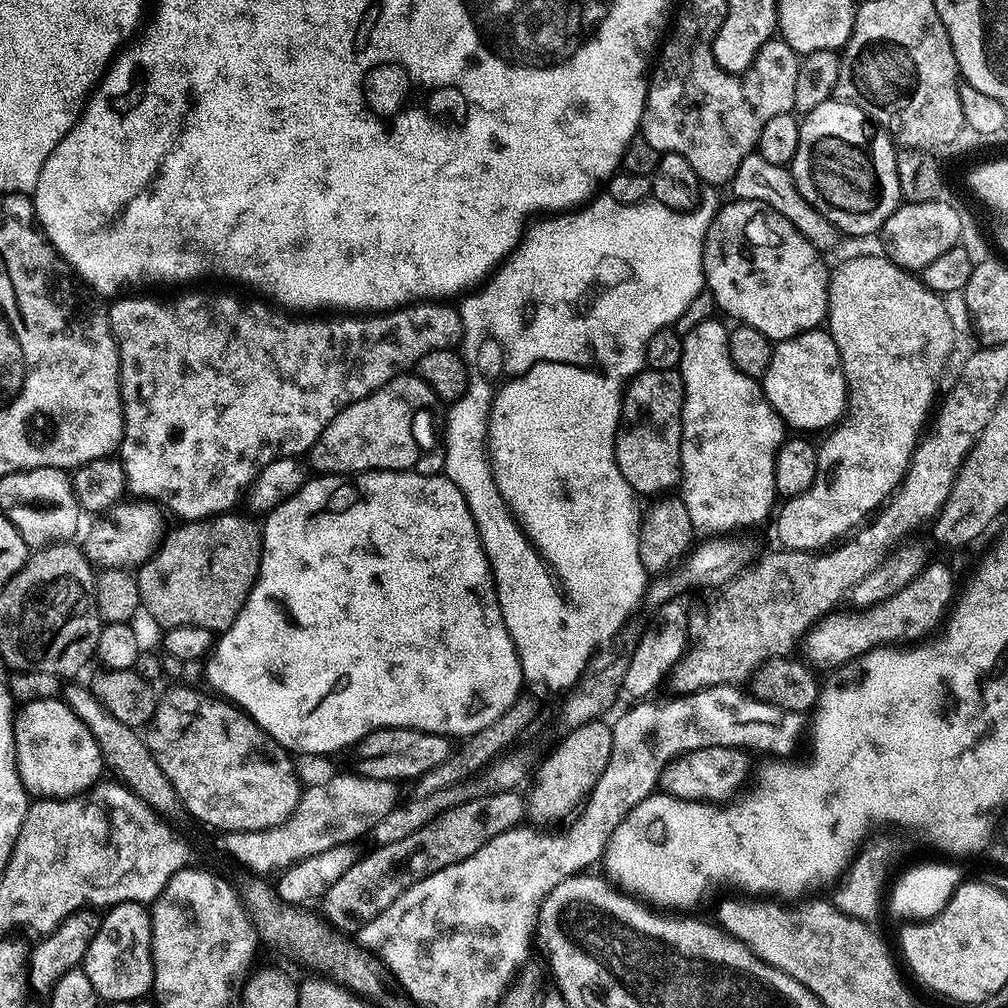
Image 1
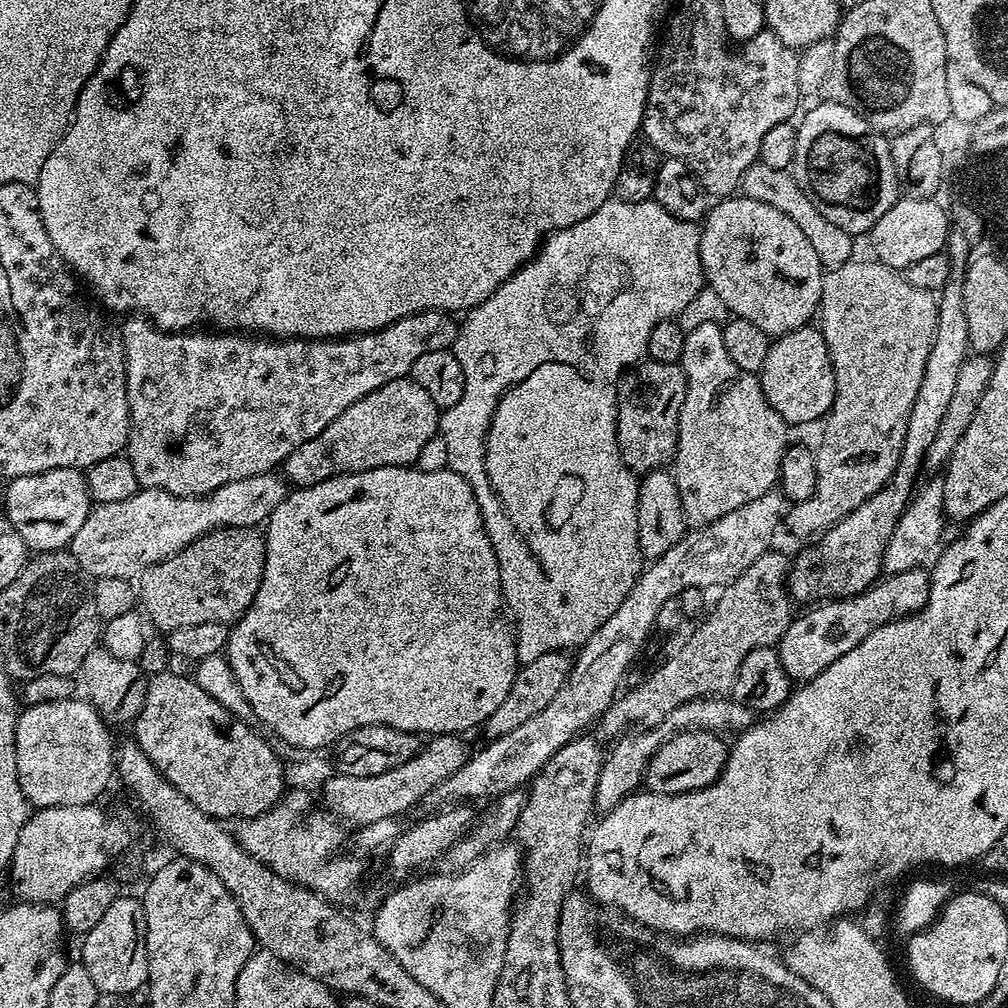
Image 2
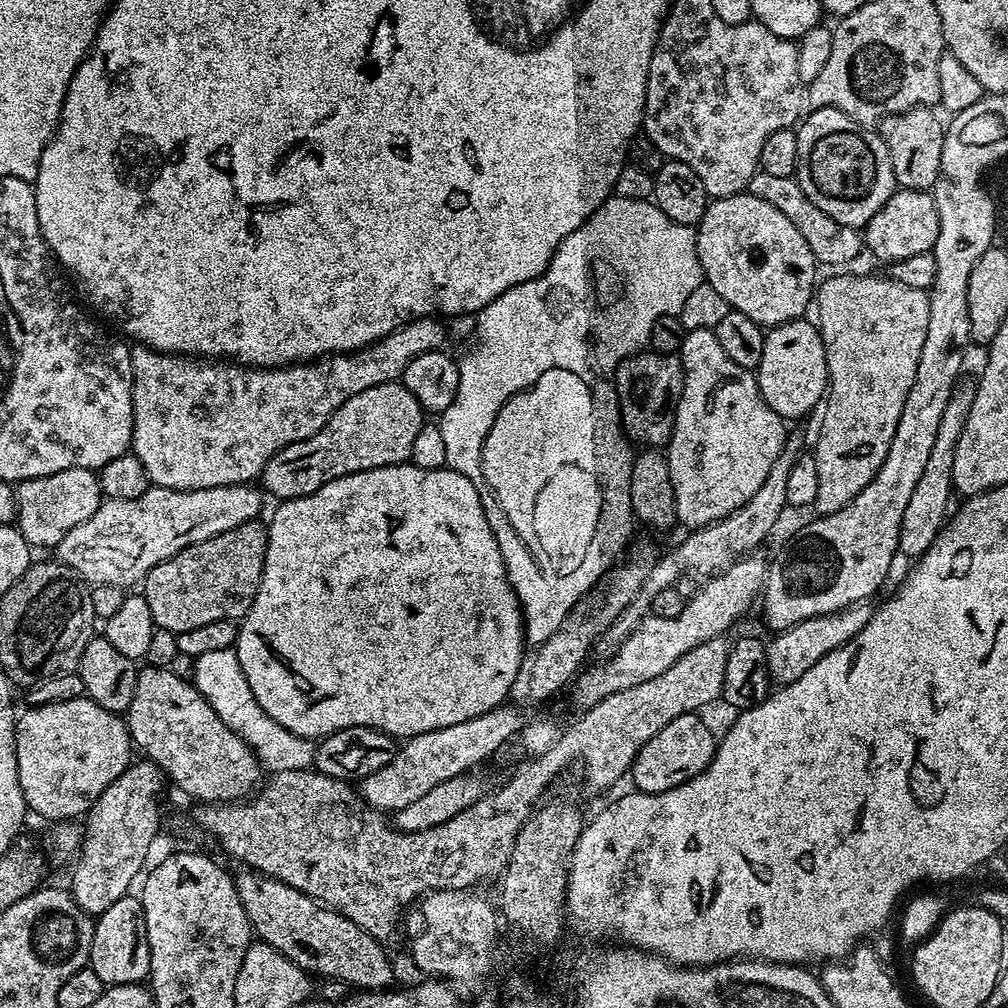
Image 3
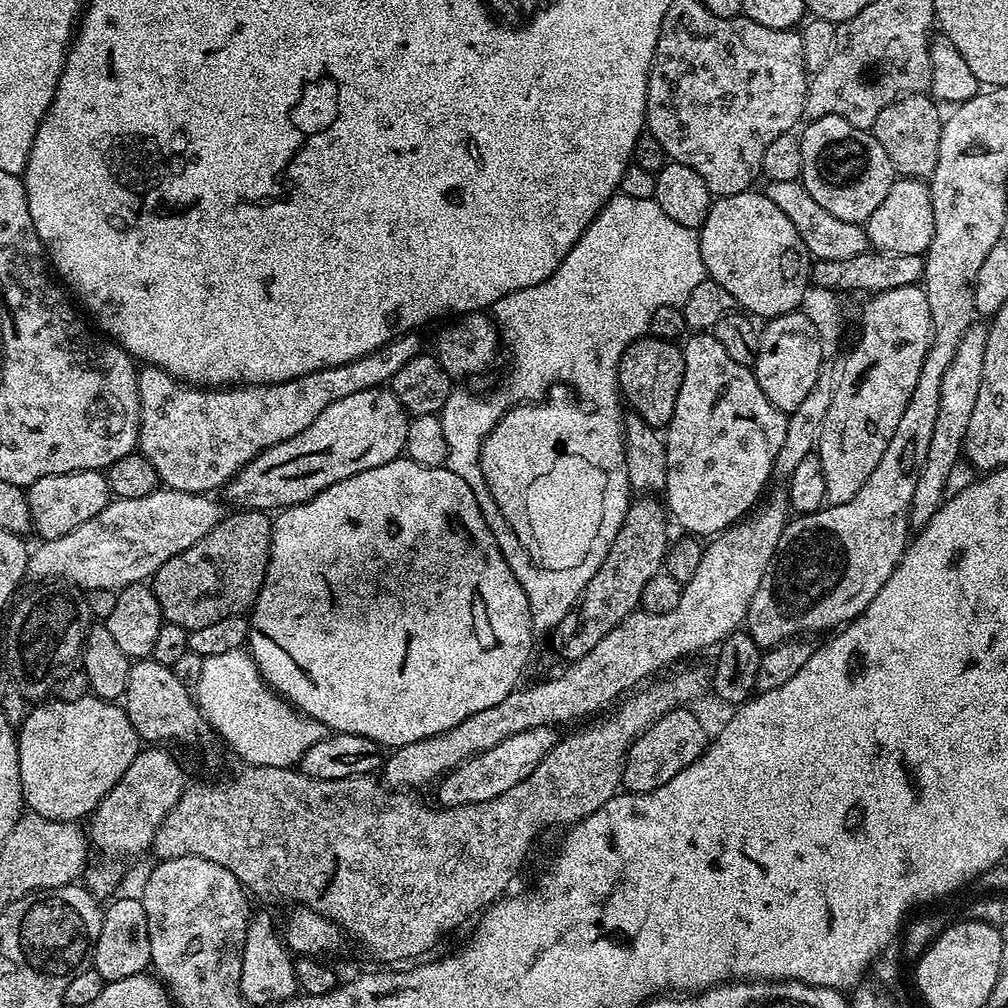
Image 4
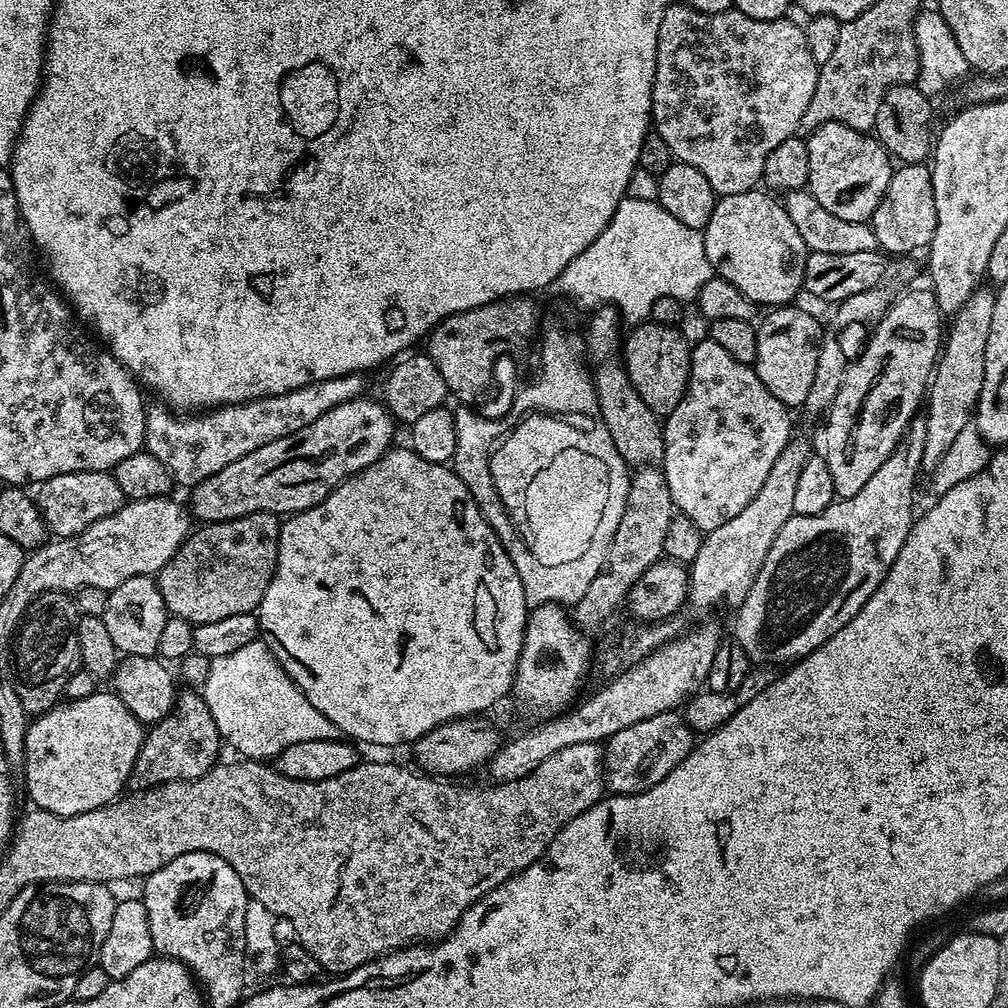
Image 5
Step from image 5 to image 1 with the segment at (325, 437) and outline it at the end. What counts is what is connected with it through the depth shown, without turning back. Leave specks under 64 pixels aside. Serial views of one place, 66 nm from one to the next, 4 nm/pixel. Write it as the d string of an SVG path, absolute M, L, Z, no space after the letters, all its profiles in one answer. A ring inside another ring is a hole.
M396 376L386 386L366 398L346 406L322 430L306 453L306 464L313 473L353 477L362 472L407 472L415 469L422 445L416 441L416 412L434 397L421 376Z

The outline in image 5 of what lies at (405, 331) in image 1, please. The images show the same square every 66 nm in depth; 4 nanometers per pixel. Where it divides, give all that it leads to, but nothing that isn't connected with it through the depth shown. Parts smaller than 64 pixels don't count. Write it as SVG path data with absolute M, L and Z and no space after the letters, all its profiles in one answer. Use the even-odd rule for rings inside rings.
M354 372L338 378L314 380L311 384L298 390L290 390L286 394L245 400L243 404L223 404L220 408L204 410L199 414L177 414L163 403L149 403L144 413L144 448L150 454L154 454L154 458L158 458L162 466L166 466L166 470L177 485L195 486L210 478L210 474L218 474L222 466L238 462L238 458L250 454L250 450L258 450L258 446L266 446L266 442L274 442L278 438L286 438L286 434L294 434L302 430L302 426L310 426L314 418L322 418L326 410L334 410L334 406L342 406L346 402L363 397L364 379L361 373Z

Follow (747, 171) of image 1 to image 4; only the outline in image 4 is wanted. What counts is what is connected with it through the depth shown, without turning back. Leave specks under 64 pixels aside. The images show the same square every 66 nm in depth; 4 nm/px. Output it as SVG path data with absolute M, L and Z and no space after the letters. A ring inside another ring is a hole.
M769 180L766 194L770 202L774 202L774 206L778 206L778 210L782 210L786 218L790 218L794 230L798 230L798 238L806 242L809 257L816 260L853 259L869 251L867 227L864 224L842 222L842 218L834 218L830 210L822 210L822 206L818 206L818 202L810 198L806 186L800 180Z

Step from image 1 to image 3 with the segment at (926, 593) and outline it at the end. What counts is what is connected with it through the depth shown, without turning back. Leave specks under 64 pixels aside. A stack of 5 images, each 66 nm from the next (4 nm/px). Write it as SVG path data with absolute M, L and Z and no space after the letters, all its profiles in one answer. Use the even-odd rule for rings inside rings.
M868 602L851 604L849 608L822 614L818 618L806 618L806 622L798 622L784 632L775 633L771 637L773 640L769 639L766 644L771 683L783 686L798 682L798 678L802 678L802 674L806 674L806 670L810 670L810 666L818 662L818 658L826 658L830 650L838 650L838 646L850 642L850 638L854 638L854 634L858 634L858 630L862 630L862 626L870 622L873 611L873 605Z

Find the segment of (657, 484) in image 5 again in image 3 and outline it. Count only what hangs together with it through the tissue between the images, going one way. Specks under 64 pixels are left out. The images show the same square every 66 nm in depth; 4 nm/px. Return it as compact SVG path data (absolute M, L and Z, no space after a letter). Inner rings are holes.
M635 540L627 545L622 559L608 569L604 579L570 610L562 626L554 630L546 642L525 651L518 666L518 674L514 674L514 686L510 686L508 691L508 700L513 705L540 704L543 700L550 699L555 692L562 691L567 684L569 687L585 667L584 659L587 658L588 651L594 648L601 634L619 618L622 610L634 602L646 578L650 578L650 570L658 559L658 551L650 541Z

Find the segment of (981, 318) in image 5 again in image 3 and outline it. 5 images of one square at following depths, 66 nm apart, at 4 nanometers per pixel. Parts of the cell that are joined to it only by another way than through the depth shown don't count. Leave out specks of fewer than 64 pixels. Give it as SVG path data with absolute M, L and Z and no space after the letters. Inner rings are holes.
M957 383L950 394L950 402L946 402L946 411L942 413L942 422L938 422L938 434L934 434L934 447L930 449L930 458L926 458L926 466L922 470L922 478L918 478L918 486L914 486L914 494L910 494L910 502L902 514L902 530L898 534L899 551L911 558L919 558L932 545L934 538L946 523L950 507L948 503L954 497L952 475L954 474L954 450L958 438L962 438L962 426L966 426L966 414L970 414L970 406L974 406L975 383Z

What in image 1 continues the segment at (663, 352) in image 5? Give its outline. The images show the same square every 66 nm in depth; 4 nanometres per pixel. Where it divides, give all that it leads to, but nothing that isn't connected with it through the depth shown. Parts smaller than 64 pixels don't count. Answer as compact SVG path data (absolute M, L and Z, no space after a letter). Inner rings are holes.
M648 368L628 381L622 393L616 461L622 478L633 492L672 490L680 482L680 415L684 405L684 383L679 371Z

